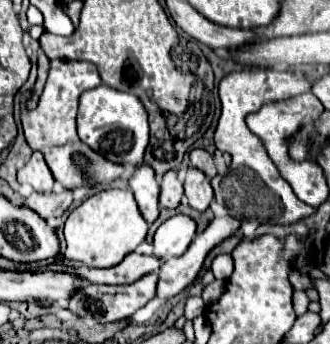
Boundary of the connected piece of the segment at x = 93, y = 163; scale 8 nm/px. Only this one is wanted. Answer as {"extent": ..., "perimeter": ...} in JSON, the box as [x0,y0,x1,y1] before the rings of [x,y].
{"extent":[21,59,125,189],"perimeter":[[[57,59],[57,61],[51,61],[49,77],[47,77],[47,83],[45,83],[45,89],[43,89],[37,109],[27,109],[27,99],[31,97],[33,89],[27,91],[21,101],[21,123],[23,123],[27,143],[31,145],[33,151],[41,151],[45,155],[45,161],[47,161],[53,177],[67,189],[75,189],[85,183],[89,183],[89,185],[109,183],[125,171],[125,167],[111,163],[105,157],[101,157],[99,153],[91,151],[77,137],[75,115],[77,115],[79,95],[97,85],[101,85],[101,77],[93,63]]]}

